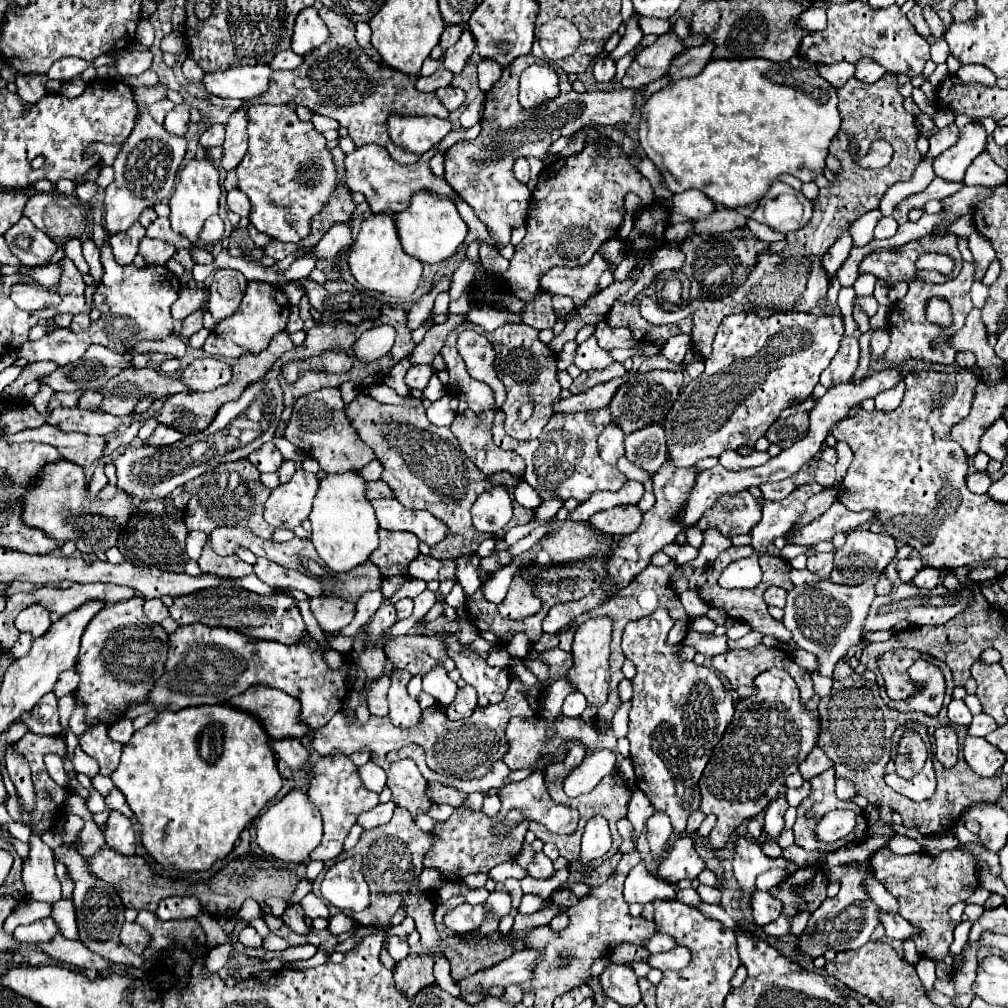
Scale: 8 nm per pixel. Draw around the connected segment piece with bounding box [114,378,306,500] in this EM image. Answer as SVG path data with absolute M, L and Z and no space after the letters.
M276 378L260 380L250 384L238 400L226 402L210 426L198 434L190 434L180 442L170 446L130 446L124 454L114 460L116 466L116 488L138 498L166 498L174 488L184 486L188 480L220 466L222 462L246 458L250 452L258 450L264 442L272 442L285 459L301 464L306 454L290 443L285 437L274 438L274 430L280 422L280 414L284 410L284 394L280 382Z

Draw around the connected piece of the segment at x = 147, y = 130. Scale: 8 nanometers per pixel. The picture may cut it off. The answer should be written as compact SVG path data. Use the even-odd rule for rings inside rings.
M138 108L138 122L112 164L114 182L106 188L106 230L110 230L110 234L128 230L144 208L164 202L172 194L174 176L184 154L186 138L170 134L162 124L154 122L154 118L148 114L148 108Z

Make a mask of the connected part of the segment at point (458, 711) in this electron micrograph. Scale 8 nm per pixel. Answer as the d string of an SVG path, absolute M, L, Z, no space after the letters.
M464 686L458 690L454 702L446 708L446 714L450 720L462 720L468 718L476 708L476 690L472 686Z

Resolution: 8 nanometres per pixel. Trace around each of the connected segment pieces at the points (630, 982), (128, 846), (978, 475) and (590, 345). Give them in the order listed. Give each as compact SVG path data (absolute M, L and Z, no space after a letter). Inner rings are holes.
M610 962L598 978L604 994L616 1000L620 1006L636 1006L640 1002L638 982L628 964Z
M110 812L108 822L106 822L106 830L102 832L106 846L118 854L124 856L132 856L136 850L136 836L132 830L132 824L126 816L122 816L120 812Z
M974 472L974 474L968 474L968 478L966 478L966 486L974 494L986 494L990 484L992 484L992 480L990 480L990 476L986 472Z
M588 338L586 342L578 344L576 352L574 352L574 360L572 360L580 370L600 370L604 366L610 366L614 360L610 358L610 354L606 350L602 350L596 344L596 338Z

